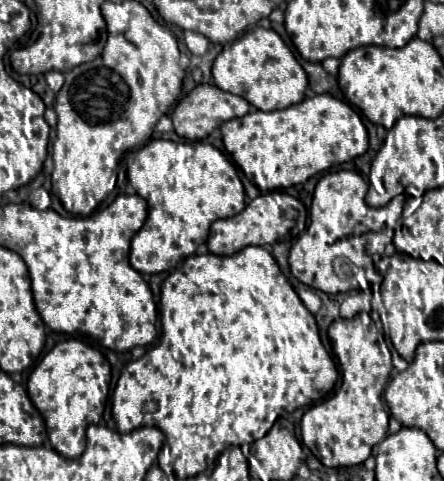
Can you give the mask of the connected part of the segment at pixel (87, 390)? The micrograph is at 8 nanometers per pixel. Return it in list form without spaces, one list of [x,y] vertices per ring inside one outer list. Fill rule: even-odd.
[[[70,338],[58,342],[34,368],[28,378],[28,396],[40,410],[52,448],[66,458],[80,458],[86,448],[86,428],[100,422],[110,390],[110,364],[106,358],[84,344]]]

